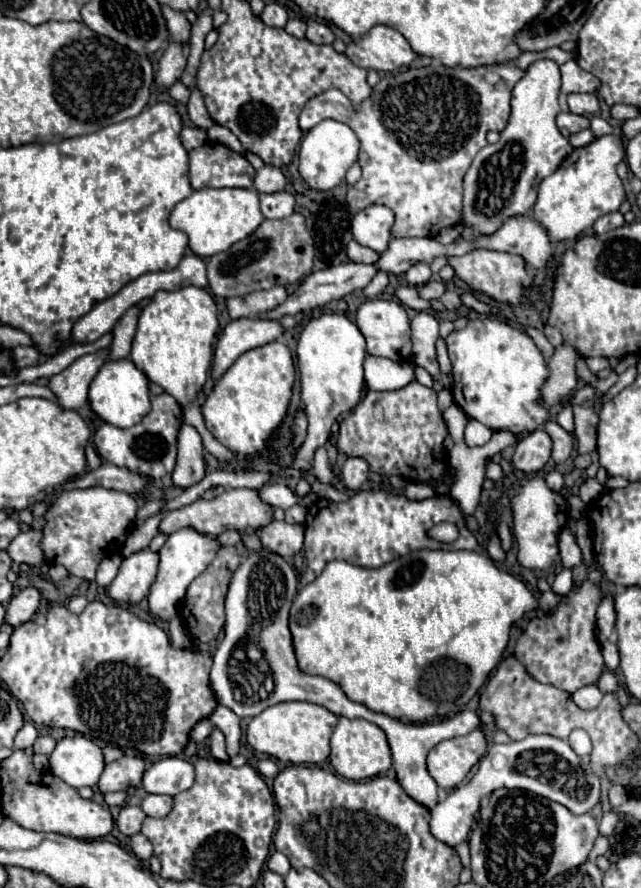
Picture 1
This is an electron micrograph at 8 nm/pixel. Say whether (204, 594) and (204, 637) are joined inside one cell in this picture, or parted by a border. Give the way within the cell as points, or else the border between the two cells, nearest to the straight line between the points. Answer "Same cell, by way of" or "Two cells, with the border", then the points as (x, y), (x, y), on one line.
Same cell, by way of (201, 616)

